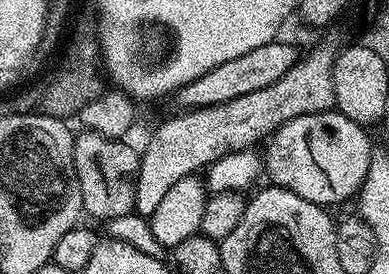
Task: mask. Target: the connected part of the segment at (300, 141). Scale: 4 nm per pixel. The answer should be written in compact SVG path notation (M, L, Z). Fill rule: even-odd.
M332 111L317 115L301 115L281 128L275 130L269 143L271 146L265 153L265 173L271 176L271 185L280 185L283 189L293 191L293 195L301 195L301 199L309 199L309 203L317 203L324 207L339 205L356 196L363 187L363 181L373 160L371 141L367 138L368 130L362 125L353 123L344 113Z

